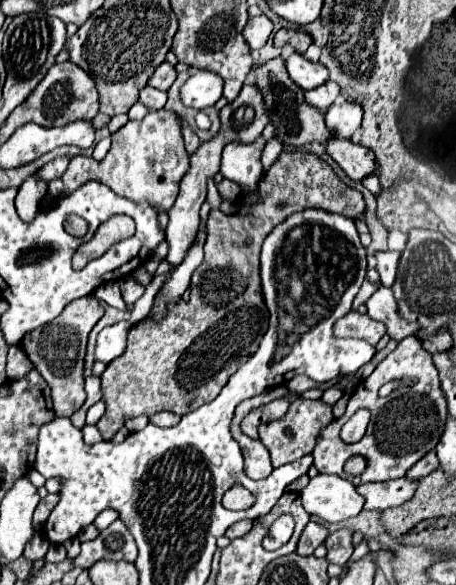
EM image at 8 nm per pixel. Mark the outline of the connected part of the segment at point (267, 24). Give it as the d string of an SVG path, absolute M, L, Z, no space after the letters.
M266 16L248 18L248 22L244 26L244 38L246 38L250 50L260 50L266 44L270 34L272 34L272 22Z

